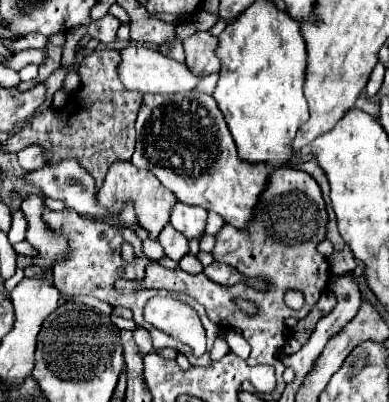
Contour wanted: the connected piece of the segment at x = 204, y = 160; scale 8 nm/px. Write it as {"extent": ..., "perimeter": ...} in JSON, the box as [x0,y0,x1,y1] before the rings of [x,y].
{"extent":[131,91,271,231],"perimeter":[[[189,91],[185,95],[183,93],[175,93],[175,95],[147,93],[139,109],[135,129],[137,129],[137,143],[131,159],[135,167],[151,171],[181,203],[215,211],[225,219],[225,223],[233,225],[239,231],[245,231],[245,227],[249,227],[255,215],[255,207],[259,203],[259,195],[265,191],[267,187],[265,183],[269,181],[271,171],[267,171],[267,165],[251,165],[239,159],[233,137],[227,129],[223,113],[219,111],[213,95],[199,93],[199,91]]]}

